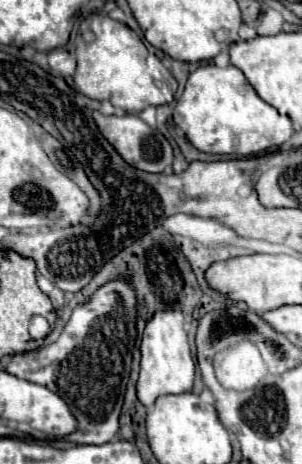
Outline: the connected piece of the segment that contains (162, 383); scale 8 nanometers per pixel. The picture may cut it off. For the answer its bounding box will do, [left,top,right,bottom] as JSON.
[137,309,195,407]

